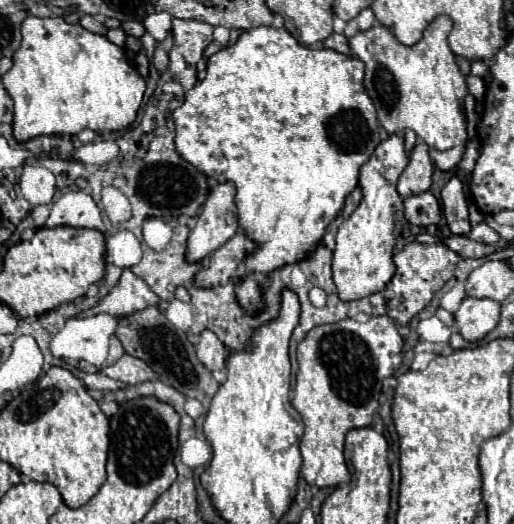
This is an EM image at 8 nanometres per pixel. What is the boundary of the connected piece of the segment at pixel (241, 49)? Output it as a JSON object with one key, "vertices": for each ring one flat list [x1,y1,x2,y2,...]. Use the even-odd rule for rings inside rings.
{"vertices":[[273,27,249,29,249,31,243,31,239,35,235,45,229,45,229,47,225,47,219,53,209,57,207,77,185,93,183,105,173,111,173,121,175,121,175,131,177,131,177,135,175,135,177,153,187,163,197,167,197,171,201,171,205,177,211,177,217,183,231,181,237,189,235,205,237,205,237,211,239,211,239,227,245,231,247,239,251,239,259,247,257,251,249,253,247,259,245,259,245,277,237,287,237,301,249,315,257,315,259,311,265,309,265,303,263,303,263,291,257,285,253,275,261,273,261,275,267,277,275,269,281,269,281,267,291,265,291,263,305,261,317,249,317,245,321,245,329,223,335,221,341,215,347,195,357,187,359,169,369,161,369,157,375,153,375,147,381,143,375,107,373,107,373,101,369,101,369,95,363,89,363,65,361,65,361,61,345,57,345,55,335,53,331,49,303,47,291,33,287,33,287,29,273,29]]}

